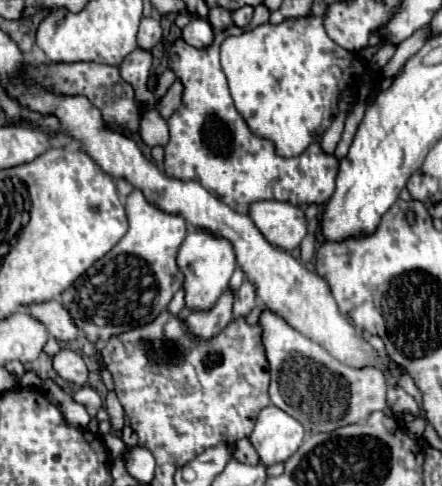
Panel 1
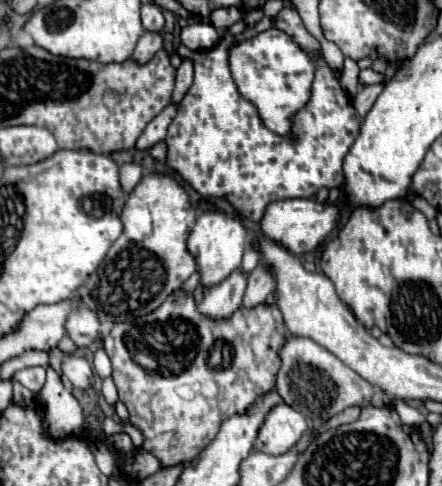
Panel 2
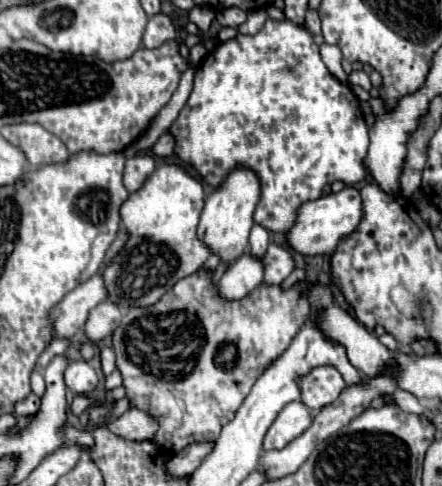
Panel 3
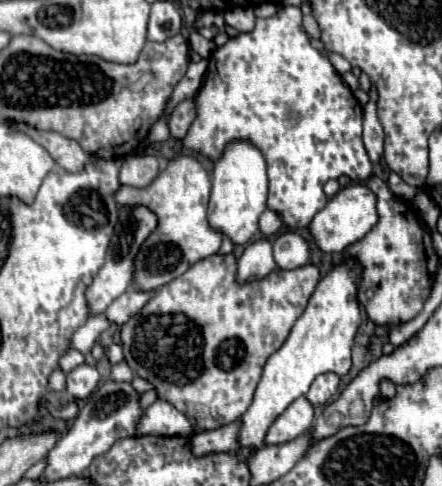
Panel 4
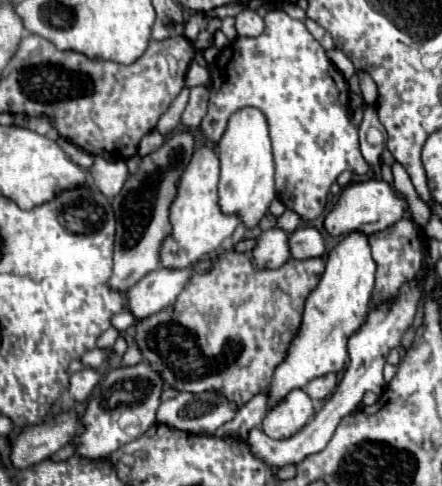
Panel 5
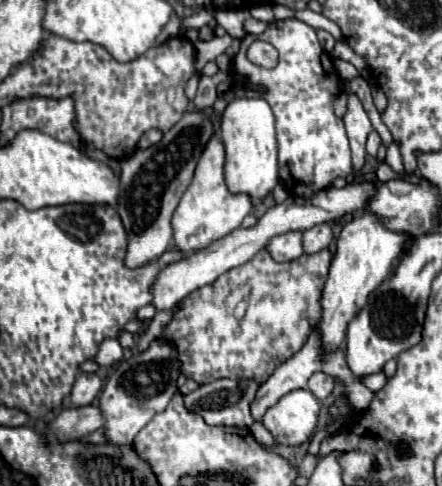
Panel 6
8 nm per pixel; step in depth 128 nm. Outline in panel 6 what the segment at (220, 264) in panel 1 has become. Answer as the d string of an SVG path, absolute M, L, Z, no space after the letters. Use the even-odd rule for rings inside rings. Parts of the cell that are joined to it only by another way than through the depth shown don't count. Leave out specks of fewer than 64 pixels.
M234 98L222 116L222 142L226 148L224 178L232 194L246 194L262 202L278 184L274 114L264 98Z

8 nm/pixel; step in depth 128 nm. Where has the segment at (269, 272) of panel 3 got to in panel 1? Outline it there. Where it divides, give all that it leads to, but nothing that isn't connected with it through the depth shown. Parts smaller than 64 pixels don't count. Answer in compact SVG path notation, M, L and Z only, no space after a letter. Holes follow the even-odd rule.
M244 280L244 284L240 286L240 290L234 294L234 318L246 316L256 304L258 302L256 302L254 286L248 280Z

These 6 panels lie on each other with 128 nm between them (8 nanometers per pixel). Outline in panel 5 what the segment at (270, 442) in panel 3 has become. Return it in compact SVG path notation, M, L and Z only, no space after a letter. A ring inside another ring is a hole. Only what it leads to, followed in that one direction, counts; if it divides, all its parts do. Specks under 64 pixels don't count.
M292 390L276 408L272 408L266 414L262 422L262 430L270 438L290 438L312 416L314 416L314 408L310 396L302 390Z

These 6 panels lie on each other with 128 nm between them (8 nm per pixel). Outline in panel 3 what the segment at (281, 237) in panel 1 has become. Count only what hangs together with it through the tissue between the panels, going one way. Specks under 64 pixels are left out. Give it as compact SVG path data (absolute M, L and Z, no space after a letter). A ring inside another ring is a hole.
M346 186L344 190L336 194L322 196L318 200L304 202L296 210L296 220L292 228L286 232L286 244L304 256L316 256L316 254L332 254L336 250L336 244L342 236L356 230L358 222L362 218L362 200L360 192L352 186Z

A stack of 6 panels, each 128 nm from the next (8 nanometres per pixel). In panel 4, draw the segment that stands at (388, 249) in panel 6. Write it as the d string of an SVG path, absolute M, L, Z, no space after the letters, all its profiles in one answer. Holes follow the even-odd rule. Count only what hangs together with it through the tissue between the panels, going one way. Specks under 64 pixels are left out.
M352 260L338 264L332 272L328 272L316 286L304 314L296 320L290 336L282 344L278 352L274 352L262 372L262 378L256 386L252 404L240 416L238 430L238 448L234 456L238 462L248 462L250 456L264 446L264 436L272 422L300 396L304 396L312 384L312 380L324 372L334 372L338 376L346 376L352 368L350 350L354 342L354 334L362 322L360 308L356 300L356 284L360 278L360 266Z

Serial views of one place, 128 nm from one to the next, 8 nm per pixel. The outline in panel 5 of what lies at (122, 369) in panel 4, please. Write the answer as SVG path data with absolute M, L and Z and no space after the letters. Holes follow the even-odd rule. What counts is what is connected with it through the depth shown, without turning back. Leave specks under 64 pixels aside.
M132 344L132 346L126 350L126 354L122 356L122 366L136 366L140 360L142 360L142 354L140 354L138 346Z

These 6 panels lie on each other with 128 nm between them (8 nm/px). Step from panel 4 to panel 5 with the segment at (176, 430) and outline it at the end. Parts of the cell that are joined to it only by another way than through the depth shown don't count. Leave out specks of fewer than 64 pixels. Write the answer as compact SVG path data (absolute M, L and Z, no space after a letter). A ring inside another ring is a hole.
M180 392L176 398L170 398L158 406L156 422L190 434L212 434L216 428L220 428L220 424L232 420L236 410L238 408L234 404L228 404L228 400L224 400L218 392L202 392L202 394Z

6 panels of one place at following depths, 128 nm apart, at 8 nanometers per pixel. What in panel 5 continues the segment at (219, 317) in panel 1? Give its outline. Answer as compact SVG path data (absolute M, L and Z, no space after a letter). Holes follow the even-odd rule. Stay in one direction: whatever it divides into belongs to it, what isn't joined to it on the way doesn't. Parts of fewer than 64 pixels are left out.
M280 228L262 232L252 248L252 264L256 270L280 268L288 258L288 234Z

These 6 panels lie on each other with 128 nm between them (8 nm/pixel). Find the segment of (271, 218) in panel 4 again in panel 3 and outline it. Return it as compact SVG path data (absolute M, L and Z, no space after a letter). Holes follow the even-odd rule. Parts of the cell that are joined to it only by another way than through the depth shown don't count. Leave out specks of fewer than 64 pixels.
M256 224L250 232L250 256L252 258L262 258L266 248L268 248L268 230Z

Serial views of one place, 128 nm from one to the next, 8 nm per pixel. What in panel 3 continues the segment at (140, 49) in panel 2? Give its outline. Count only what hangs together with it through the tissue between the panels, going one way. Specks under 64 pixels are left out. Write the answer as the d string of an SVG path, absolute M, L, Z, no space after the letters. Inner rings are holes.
M156 14L156 16L148 18L148 24L146 24L146 30L142 36L142 44L144 44L144 48L158 48L160 44L172 40L174 36L176 36L176 30L174 30L170 18L164 14Z

